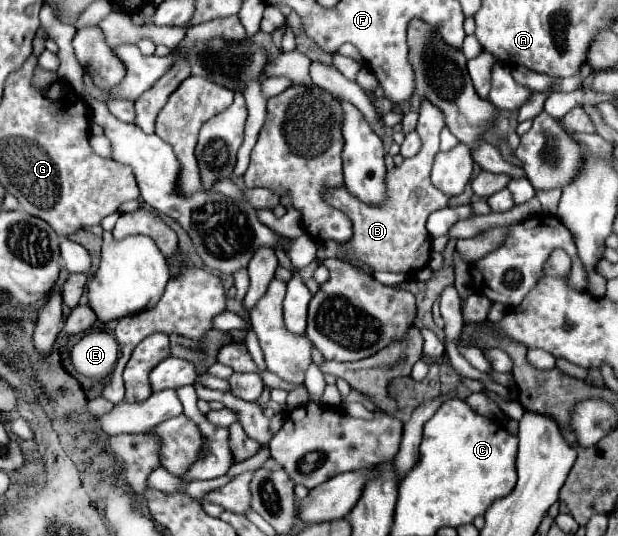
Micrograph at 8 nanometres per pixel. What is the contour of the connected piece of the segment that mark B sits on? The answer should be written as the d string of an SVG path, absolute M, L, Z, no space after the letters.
M426 99L420 103L420 119L416 125L416 131L422 139L420 155L404 159L400 167L394 167L386 175L386 187L388 187L388 201L380 207L370 207L360 203L356 197L352 197L346 187L334 189L326 193L326 201L334 207L340 207L350 215L350 221L354 225L354 235L346 243L333 241L316 243L318 259L324 261L327 258L356 259L362 265L368 265L372 271L404 271L412 273L416 269L426 267L430 259L430 233L426 231L426 219L430 213L442 209L448 205L450 195L444 195L440 189L436 189L430 181L430 171L434 165L434 157L438 153L440 145L440 131L444 127L444 117L440 115L438 107L432 107Z

